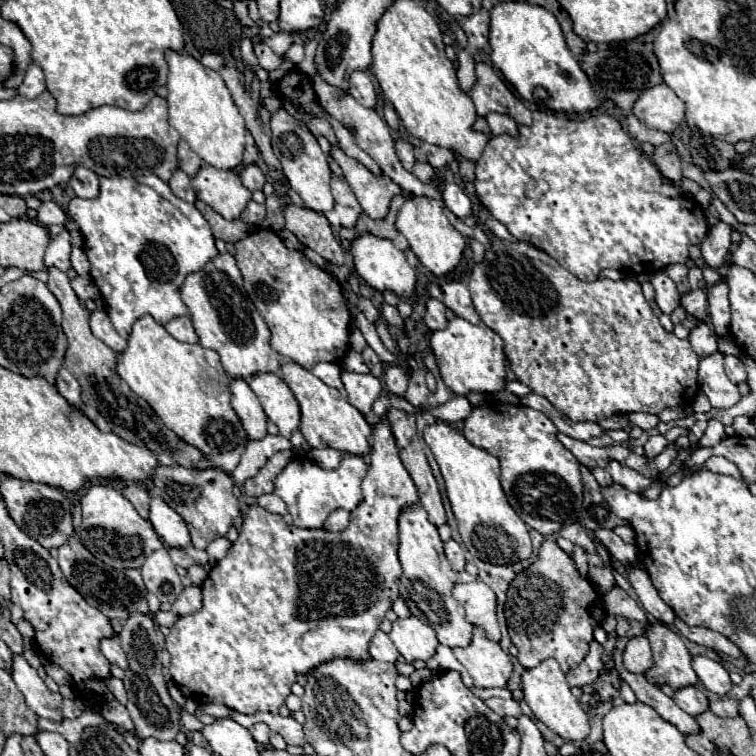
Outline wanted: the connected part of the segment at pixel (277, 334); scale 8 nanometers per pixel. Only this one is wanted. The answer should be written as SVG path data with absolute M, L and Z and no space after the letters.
M259 229L235 243L245 291L271 329L271 349L305 369L327 361L341 363L349 351L351 315L339 281L313 265L301 251L289 251L277 233Z

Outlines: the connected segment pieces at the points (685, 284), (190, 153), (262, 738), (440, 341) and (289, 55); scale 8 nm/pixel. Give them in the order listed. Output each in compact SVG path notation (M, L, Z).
M685 263L669 265L669 267L665 267L665 269L663 269L663 273L665 273L665 275L669 275L669 277L675 281L675 285L677 285L677 289L679 289L680 293L686 293L691 289L691 287L689 287L689 281L687 281L689 267L687 267Z
M185 141L179 143L177 157L179 157L179 169L185 171L189 177L195 177L197 171L199 171L199 167L201 167L201 159L197 157L197 153Z
M255 723L253 727L249 727L253 739L261 745L269 745L269 735L271 735L271 729L265 725L265 723Z
M453 317L447 329L433 331L431 349L437 357L445 385L455 395L467 395L471 391L497 393L505 389L507 359L503 351L503 339L495 331L491 331L487 325L473 325L461 317Z
M293 43L287 51L285 51L285 55L281 57L281 61L303 61L303 45L299 45L299 43Z

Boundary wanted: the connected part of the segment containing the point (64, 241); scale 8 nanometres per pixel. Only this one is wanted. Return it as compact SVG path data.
M63 231L51 239L49 249L45 253L45 265L57 267L59 271L67 273L71 269L69 253L71 253L71 235L69 235L69 231Z

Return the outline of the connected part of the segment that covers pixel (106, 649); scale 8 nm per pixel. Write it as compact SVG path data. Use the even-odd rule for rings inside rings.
M111 637L111 639L101 641L101 651L103 651L103 655L109 659L111 665L117 665L117 667L121 667L121 669L129 669L127 657L125 657L125 653L123 653L117 637Z

